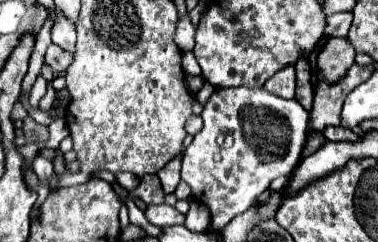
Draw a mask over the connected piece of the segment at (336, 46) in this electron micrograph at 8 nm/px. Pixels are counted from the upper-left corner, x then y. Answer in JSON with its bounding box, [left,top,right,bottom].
[316,38,356,84]

